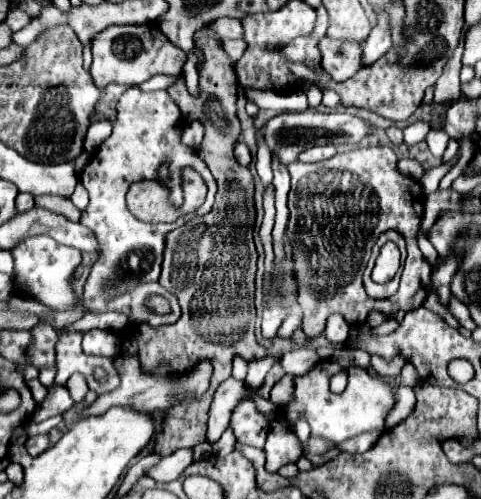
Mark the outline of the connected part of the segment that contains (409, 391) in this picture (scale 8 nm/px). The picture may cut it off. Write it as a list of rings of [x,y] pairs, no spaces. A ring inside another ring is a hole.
[[[400,385],[396,391],[396,399],[395,406],[386,417],[386,429],[396,426],[412,413],[416,404],[414,388]]]

